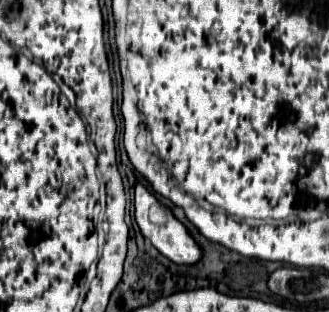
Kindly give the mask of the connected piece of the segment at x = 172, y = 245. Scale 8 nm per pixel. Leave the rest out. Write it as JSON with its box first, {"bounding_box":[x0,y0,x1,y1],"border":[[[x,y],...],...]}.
{"bounding_box":[134,183,202,263],"border":[[[142,183],[136,185],[134,205],[136,205],[136,223],[144,239],[148,239],[164,257],[174,263],[196,263],[202,255],[196,241],[190,237],[188,229],[169,212],[164,225],[154,225],[148,219],[148,209],[156,201],[152,191],[148,191]]]}

